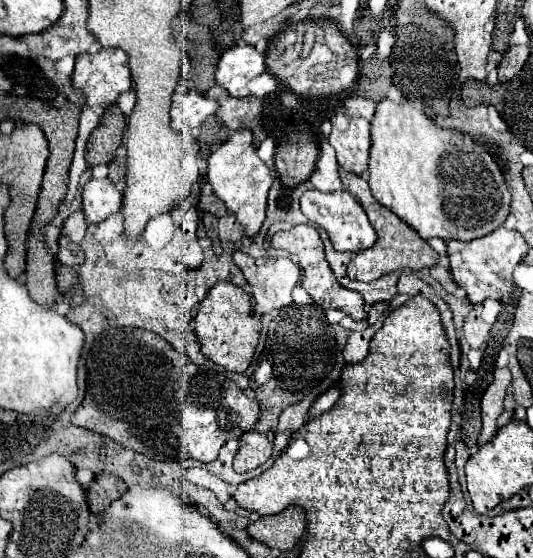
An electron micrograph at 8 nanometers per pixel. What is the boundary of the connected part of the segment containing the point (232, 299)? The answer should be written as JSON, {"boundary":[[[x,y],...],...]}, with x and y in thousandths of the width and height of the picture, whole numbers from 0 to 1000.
{"boundary":[[[405,507],[390,525],[386,536],[371,550],[371,565],[364,572],[364,593],[371,600],[371,611],[379,618],[379,633],[402,647],[405,654],[420,658],[424,665],[458,668],[477,640],[477,625],[484,618],[484,600],[492,579],[473,568],[469,550],[469,529],[435,511],[435,507]]]}

